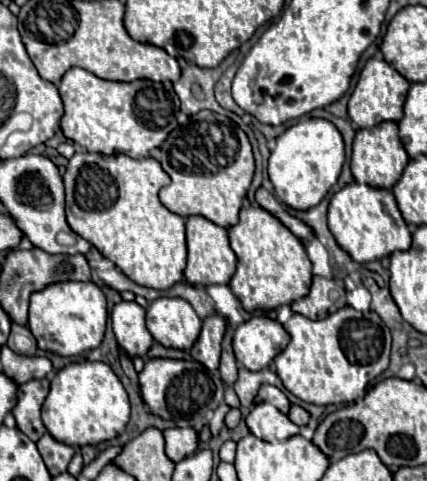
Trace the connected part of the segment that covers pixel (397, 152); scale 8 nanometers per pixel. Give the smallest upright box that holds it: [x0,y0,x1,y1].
[350,121,408,189]

